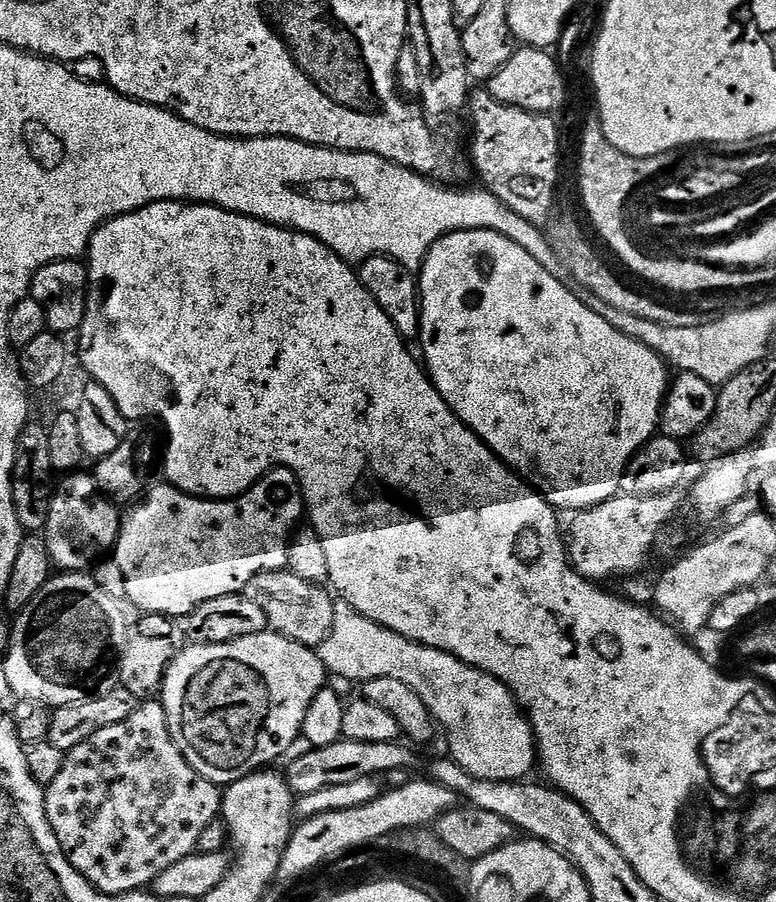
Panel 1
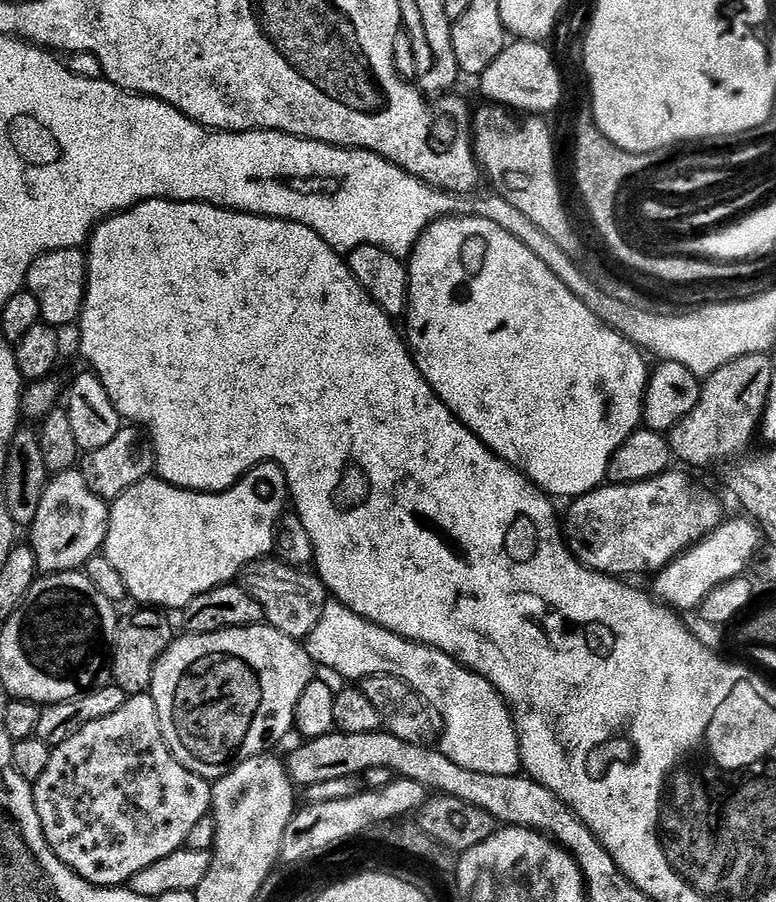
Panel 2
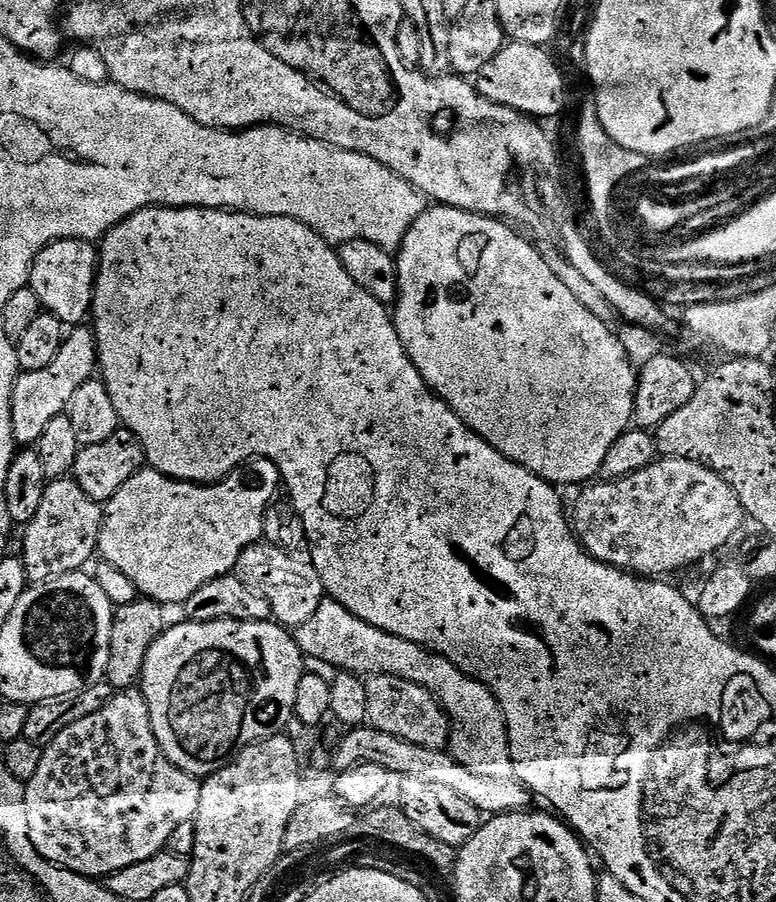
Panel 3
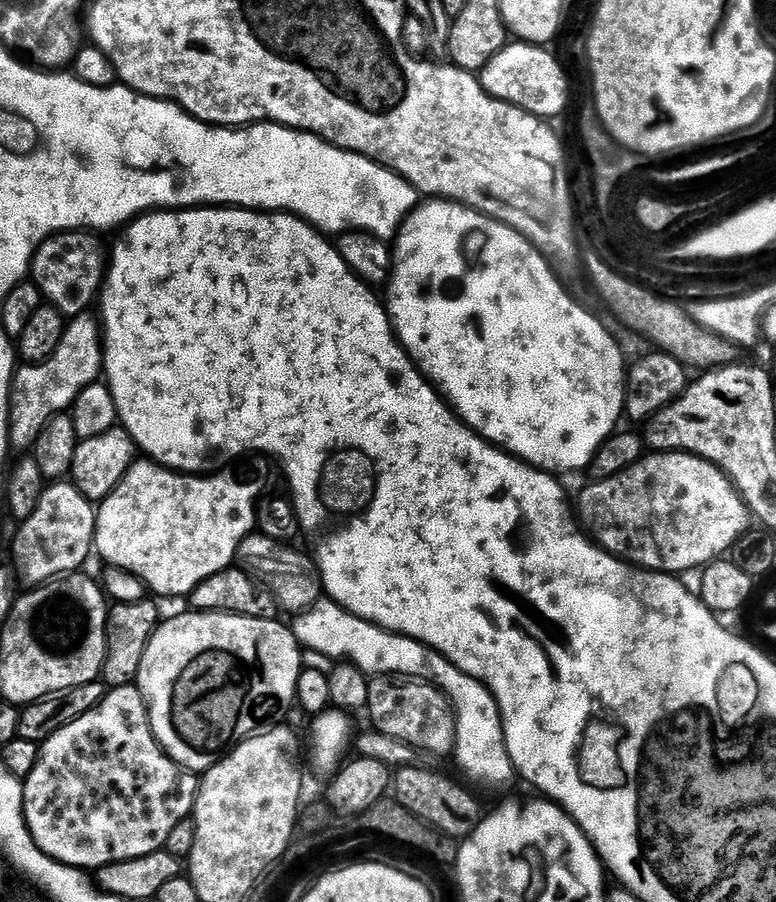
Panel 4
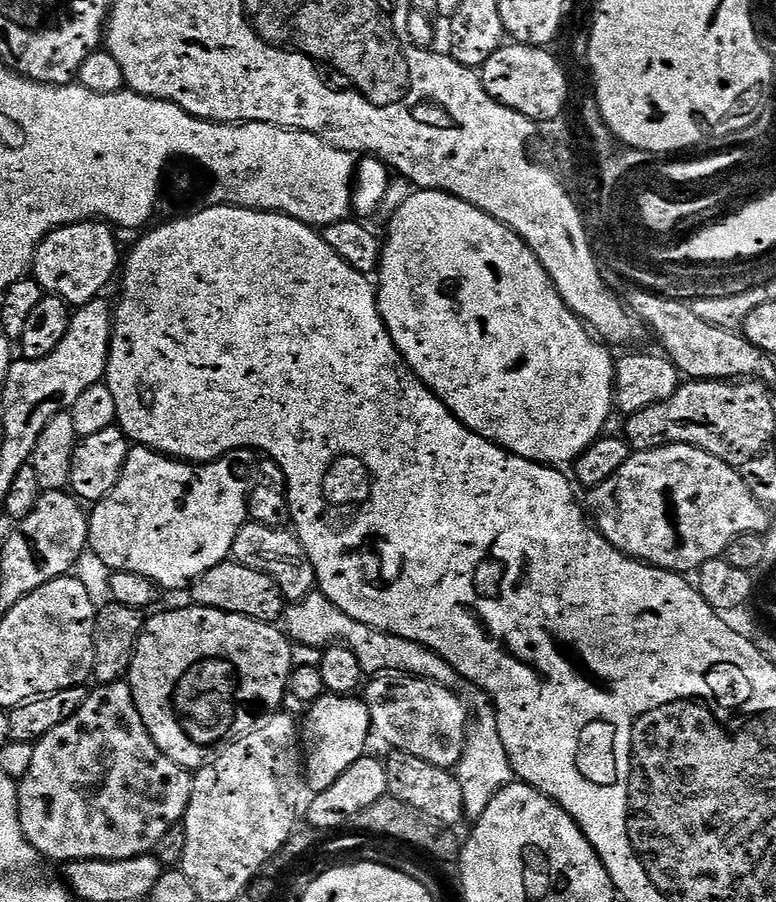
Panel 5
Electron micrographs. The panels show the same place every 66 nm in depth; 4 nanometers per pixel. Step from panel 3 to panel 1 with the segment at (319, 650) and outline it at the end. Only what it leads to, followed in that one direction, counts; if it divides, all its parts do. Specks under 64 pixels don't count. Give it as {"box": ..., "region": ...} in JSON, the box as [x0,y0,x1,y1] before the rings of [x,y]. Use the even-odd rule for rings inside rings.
{"box":[319,602,537,781],"region":[[[343,602],[336,604],[336,613],[332,629],[319,646],[320,661],[325,669],[336,676],[345,676],[348,680],[363,682],[374,678],[398,678],[402,686],[410,686],[428,708],[429,715],[437,725],[444,727],[448,735],[447,755],[466,774],[479,780],[514,780],[523,781],[524,776],[537,761],[536,748],[532,728],[528,717],[524,715],[511,690],[490,674],[454,658],[437,648],[414,642],[410,638],[402,638],[394,630],[386,626],[378,626],[378,622],[370,622],[362,614],[358,614],[350,605]]]}

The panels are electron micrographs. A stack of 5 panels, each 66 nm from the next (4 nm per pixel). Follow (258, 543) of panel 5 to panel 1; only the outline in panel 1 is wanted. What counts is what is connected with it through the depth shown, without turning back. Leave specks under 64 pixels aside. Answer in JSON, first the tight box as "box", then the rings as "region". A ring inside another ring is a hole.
{"box":[246,570,336,649],"region":[[[281,570],[258,574],[248,583],[246,595],[250,602],[254,602],[262,610],[262,614],[266,614],[271,631],[299,644],[305,644],[307,648],[319,649],[332,629],[336,613],[336,604],[330,592],[328,597],[327,591],[329,592],[327,587],[311,584],[298,578],[297,574]]]}

